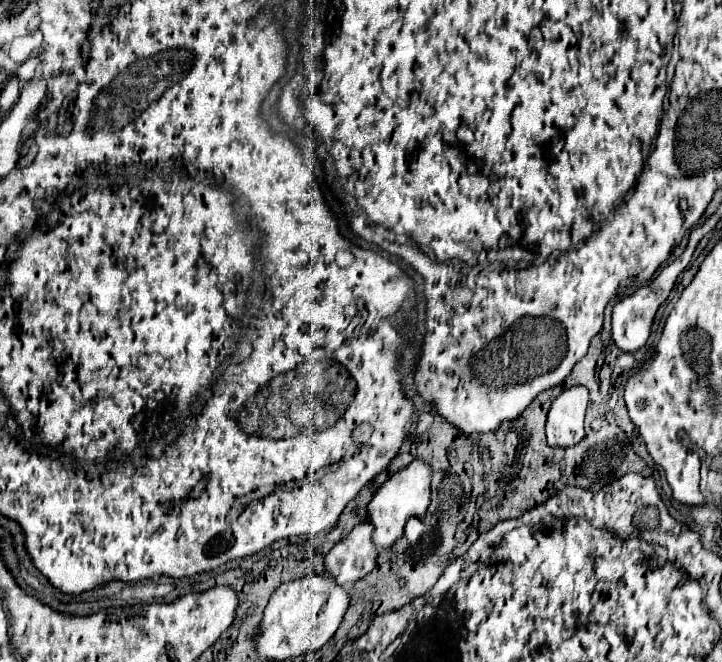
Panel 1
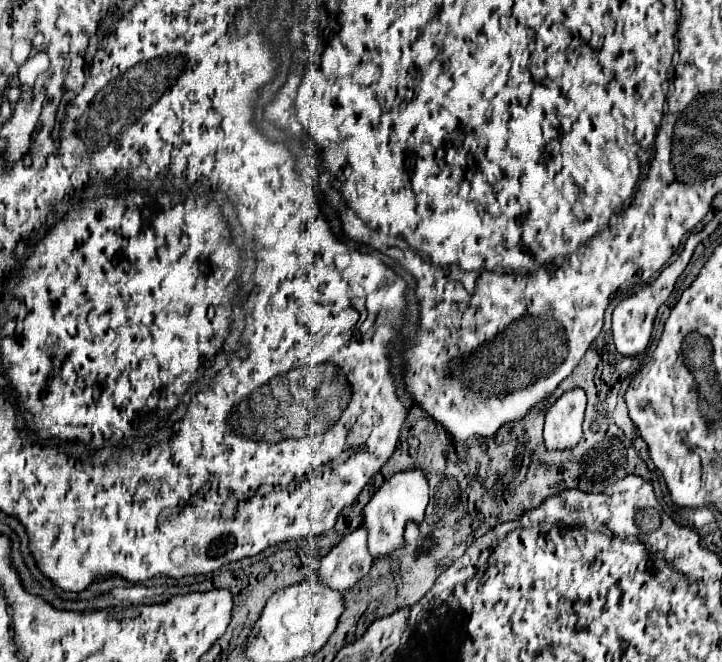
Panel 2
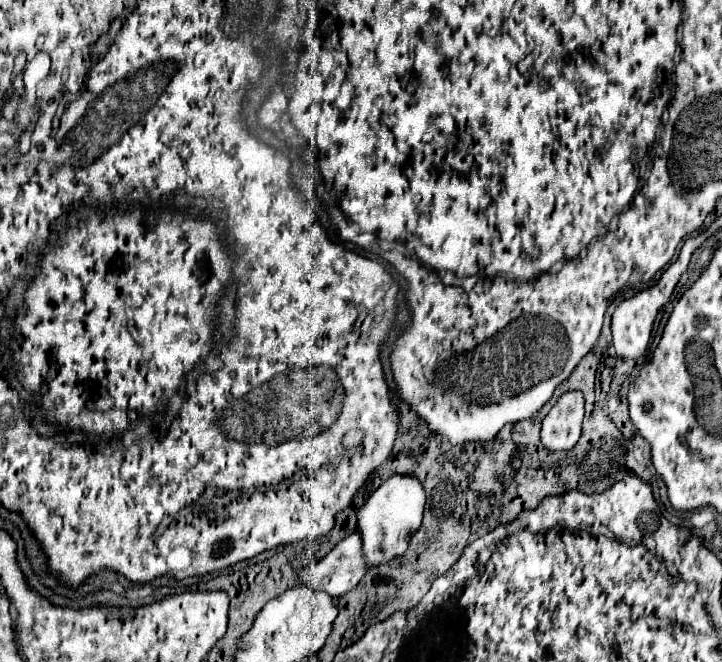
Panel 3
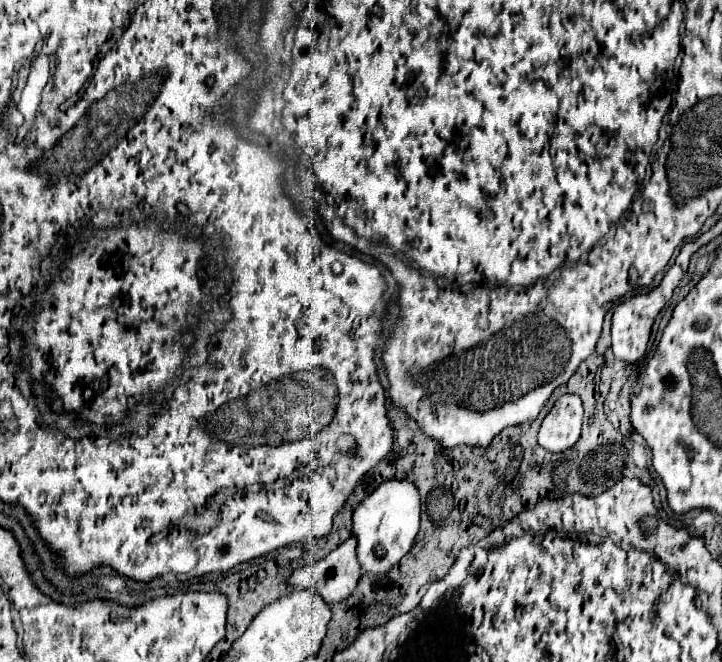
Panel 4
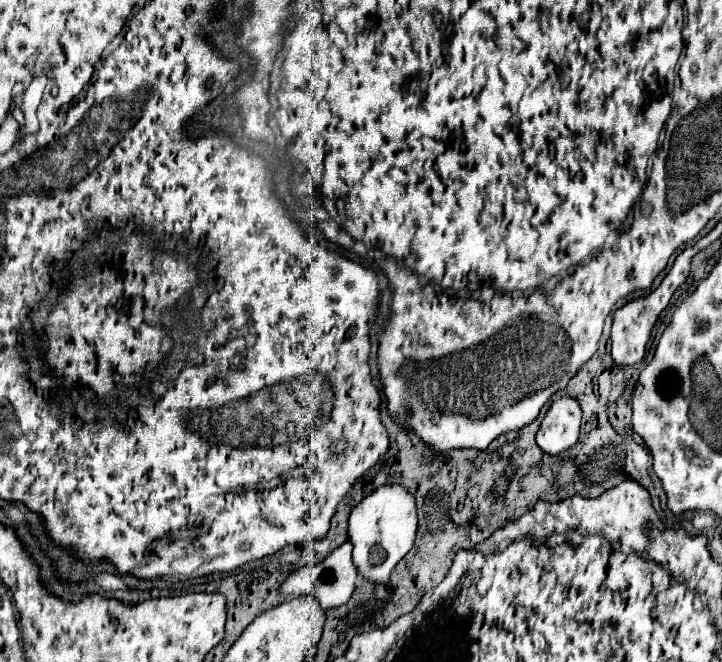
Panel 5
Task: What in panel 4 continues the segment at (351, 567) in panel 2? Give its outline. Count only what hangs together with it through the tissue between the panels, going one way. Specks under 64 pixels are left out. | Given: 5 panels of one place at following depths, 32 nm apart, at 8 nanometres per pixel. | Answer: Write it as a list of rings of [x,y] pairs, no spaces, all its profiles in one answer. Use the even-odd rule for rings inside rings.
[[[348,538],[346,542],[342,542],[336,550],[332,550],[318,564],[304,566],[304,568],[296,570],[288,578],[286,590],[288,592],[292,592],[292,590],[316,590],[328,606],[334,606],[338,602],[344,602],[354,592],[354,588],[358,584],[358,578],[360,578],[360,564],[356,562],[356,540]]]

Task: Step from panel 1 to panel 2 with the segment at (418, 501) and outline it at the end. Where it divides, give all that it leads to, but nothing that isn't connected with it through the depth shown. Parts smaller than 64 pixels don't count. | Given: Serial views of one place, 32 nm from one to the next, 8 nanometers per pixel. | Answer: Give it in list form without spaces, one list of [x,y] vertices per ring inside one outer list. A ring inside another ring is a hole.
[[[420,470],[398,472],[388,478],[370,498],[362,510],[362,528],[368,532],[368,552],[378,558],[392,556],[396,550],[404,548],[404,532],[408,524],[422,524],[424,510],[428,504],[428,484]]]

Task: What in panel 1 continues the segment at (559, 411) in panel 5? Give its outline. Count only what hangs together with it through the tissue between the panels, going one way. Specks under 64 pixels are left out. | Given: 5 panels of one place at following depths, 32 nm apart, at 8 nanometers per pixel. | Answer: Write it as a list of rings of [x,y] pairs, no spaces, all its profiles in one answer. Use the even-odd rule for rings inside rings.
[[[574,386],[564,390],[550,406],[546,420],[546,440],[552,448],[570,448],[584,438],[584,412],[588,390]]]

